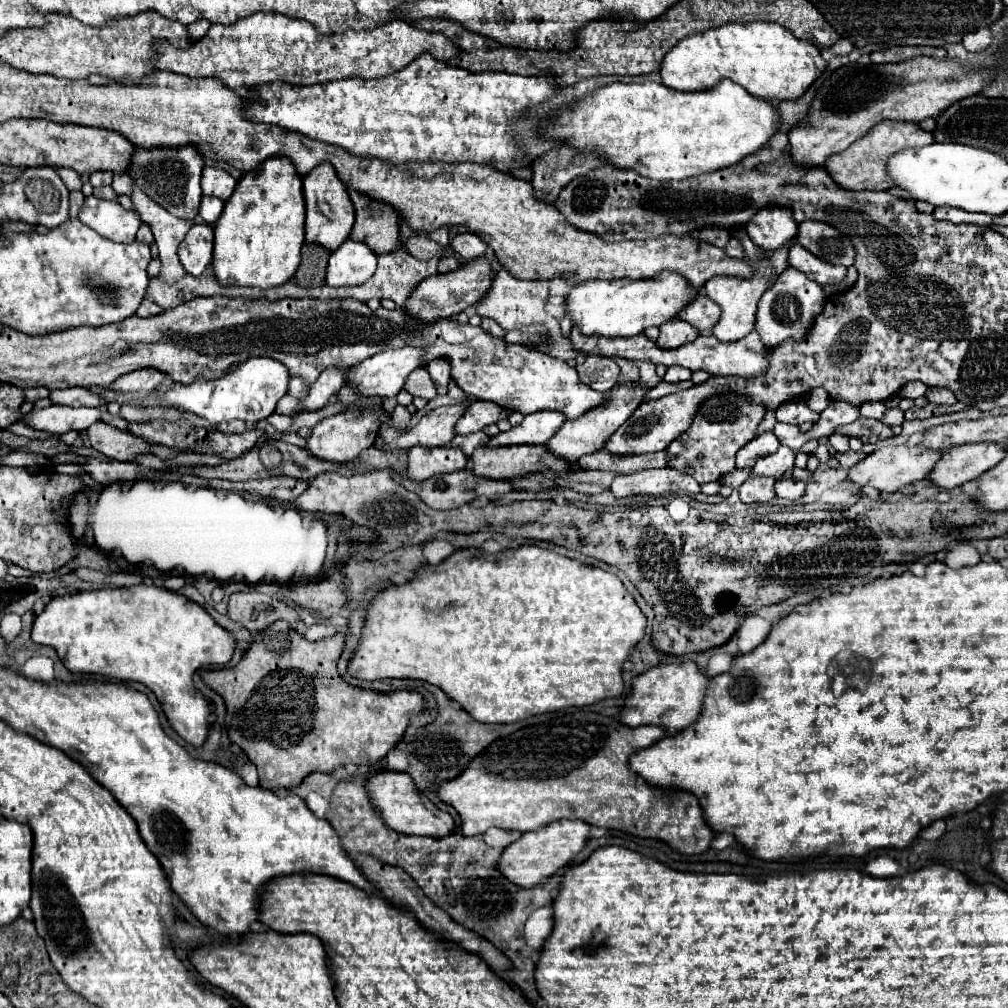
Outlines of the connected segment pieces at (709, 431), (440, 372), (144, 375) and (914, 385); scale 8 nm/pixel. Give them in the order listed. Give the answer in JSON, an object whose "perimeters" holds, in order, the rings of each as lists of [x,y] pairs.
{"perimeters":[[[[719,393],[707,399],[697,411],[691,429],[679,435],[671,443],[671,447],[667,447],[669,467],[693,475],[693,479],[697,479],[699,483],[717,481],[719,477],[735,469],[735,453],[757,437],[757,427],[763,415],[765,415],[763,405],[753,405],[745,397],[735,393],[727,393],[727,395]]],[[[437,359],[437,361],[431,361],[427,365],[427,371],[435,383],[435,389],[439,395],[447,395],[447,385],[449,385],[449,379],[451,379],[451,367],[445,359]]],[[[137,369],[115,379],[109,385],[109,389],[117,393],[125,393],[125,395],[147,395],[153,389],[157,389],[165,377],[167,375],[157,369]]],[[[911,381],[911,383],[907,383],[907,385],[899,391],[899,397],[917,399],[917,397],[923,397],[925,391],[927,391],[927,385],[923,385],[921,381]]]]}

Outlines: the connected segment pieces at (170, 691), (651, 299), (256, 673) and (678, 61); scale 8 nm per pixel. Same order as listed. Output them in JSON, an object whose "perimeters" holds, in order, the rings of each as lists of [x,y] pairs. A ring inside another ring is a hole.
{"perimeters":[[[[157,585],[81,591],[53,597],[35,617],[33,641],[49,645],[73,673],[101,675],[147,685],[167,715],[171,729],[199,747],[209,733],[209,701],[197,693],[193,673],[203,665],[225,665],[235,647],[229,631],[219,627],[195,601]]],[[[661,271],[649,281],[585,281],[575,285],[567,295],[567,315],[573,325],[581,327],[583,335],[605,335],[605,337],[629,337],[639,335],[647,327],[659,327],[679,315],[699,291],[689,285],[685,277],[673,271]]],[[[277,621],[253,635],[253,641],[241,661],[231,669],[209,669],[201,673],[207,687],[225,699],[227,735],[229,741],[243,749],[249,761],[257,767],[259,785],[263,789],[293,789],[309,773],[331,773],[339,765],[375,763],[395,747],[397,739],[409,727],[409,719],[427,709],[427,703],[417,691],[393,691],[371,695],[367,689],[347,685],[337,673],[337,659],[343,651],[343,633],[321,641],[307,641],[295,631],[287,631],[285,621]]],[[[729,23],[721,29],[697,33],[679,41],[663,59],[663,85],[675,91],[705,91],[729,79],[747,93],[765,101],[799,99],[809,85],[825,71],[827,63],[811,41],[797,41],[793,33],[777,23]]]]}

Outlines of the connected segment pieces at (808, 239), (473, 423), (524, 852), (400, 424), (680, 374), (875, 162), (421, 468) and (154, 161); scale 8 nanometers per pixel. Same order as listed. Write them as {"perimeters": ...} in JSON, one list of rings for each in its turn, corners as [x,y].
{"perimeters":[[[[805,221],[799,225],[797,243],[811,251],[815,257],[829,261],[831,265],[851,267],[855,261],[855,247],[851,239],[829,223]]],[[[475,401],[467,413],[457,421],[455,431],[457,435],[467,435],[485,429],[491,423],[497,423],[501,419],[507,419],[511,415],[509,409],[501,409],[501,405],[493,405],[489,401]]],[[[559,819],[559,821],[551,821],[545,827],[537,829],[537,831],[525,831],[521,833],[521,837],[517,841],[513,841],[497,859],[497,869],[515,885],[529,889],[539,885],[543,879],[551,877],[557,869],[565,867],[569,863],[569,859],[573,859],[587,843],[587,835],[589,835],[589,825],[575,819]]],[[[397,405],[392,413],[392,418],[389,420],[389,424],[398,430],[404,430],[409,426],[411,418],[412,415],[406,407]]],[[[669,367],[663,381],[667,383],[679,383],[679,381],[687,381],[691,379],[691,371],[685,369],[685,367]]],[[[883,121],[881,125],[875,125],[865,137],[861,137],[861,141],[855,141],[853,145],[849,145],[849,149],[845,149],[837,155],[831,155],[825,161],[825,169],[845,189],[851,189],[851,191],[863,191],[863,189],[887,191],[895,185],[887,173],[889,157],[899,153],[899,151],[911,149],[911,147],[925,147],[933,141],[935,141],[933,133],[923,131],[919,125],[901,123],[901,121]]],[[[413,447],[409,451],[407,473],[417,481],[425,481],[433,475],[461,471],[465,469],[465,465],[467,457],[459,447],[437,447],[437,449]]],[[[183,145],[177,149],[143,149],[137,147],[137,153],[133,153],[133,159],[129,163],[127,173],[139,185],[155,203],[159,203],[163,209],[167,209],[171,215],[185,217],[185,219],[195,219],[199,201],[203,197],[199,179],[203,171],[203,155],[197,151],[195,145]]]]}

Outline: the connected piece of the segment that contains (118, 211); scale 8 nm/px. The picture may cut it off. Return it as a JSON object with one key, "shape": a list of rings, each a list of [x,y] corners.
{"shape":[[[113,203],[115,211],[113,217],[79,217],[85,225],[95,229],[99,235],[119,241],[119,243],[131,243],[135,239],[135,233],[141,225],[141,219],[137,217],[135,211],[123,209],[119,203]]]}

